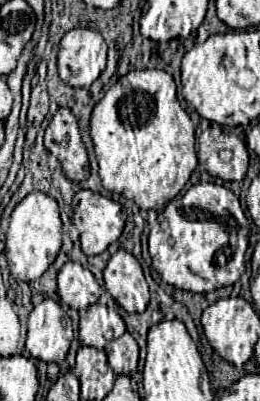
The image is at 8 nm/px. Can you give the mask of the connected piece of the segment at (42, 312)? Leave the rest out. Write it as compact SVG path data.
M44 299L28 317L26 349L32 357L58 363L64 361L72 341L70 315L54 299Z

